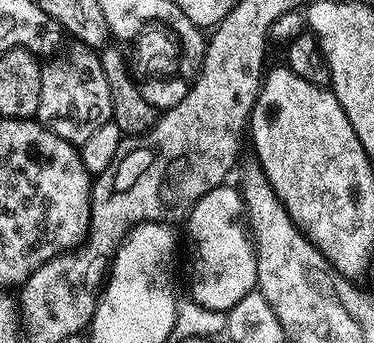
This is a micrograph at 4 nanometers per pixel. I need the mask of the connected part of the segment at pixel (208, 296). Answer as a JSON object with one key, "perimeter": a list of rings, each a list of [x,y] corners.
{"perimeter":[[[222,186],[211,190],[207,194],[203,194],[203,198],[199,198],[199,202],[195,202],[195,206],[189,211],[187,217],[187,225],[189,224],[189,240],[193,243],[193,252],[197,257],[193,260],[193,293],[191,299],[198,303],[199,306],[206,307],[207,310],[219,311],[228,313],[229,309],[236,306],[236,303],[244,298],[249,292],[257,288],[257,249],[254,241],[251,239],[251,232],[247,227],[247,211],[245,208],[244,199],[236,187],[229,188],[230,186]]]}

